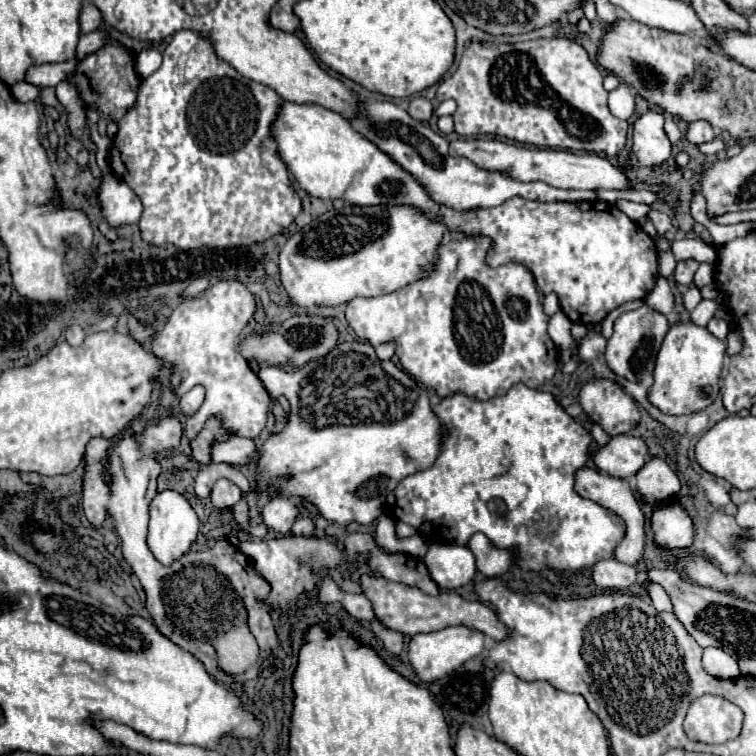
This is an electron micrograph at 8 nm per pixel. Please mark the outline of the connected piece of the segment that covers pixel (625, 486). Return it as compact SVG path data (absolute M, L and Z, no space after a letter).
M582 468L576 474L576 492L582 498L588 498L588 500L592 500L592 502L596 502L596 504L616 512L624 520L626 536L624 536L624 540L616 548L616 560L626 562L626 564L634 564L636 560L640 560L642 558L642 550L644 550L644 514L642 514L636 498L634 498L634 492L630 490L630 484L626 480L602 474L598 470Z

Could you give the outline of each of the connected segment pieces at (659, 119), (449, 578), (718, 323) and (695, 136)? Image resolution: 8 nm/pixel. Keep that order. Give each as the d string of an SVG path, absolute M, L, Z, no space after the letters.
M650 110L634 122L632 150L644 168L660 166L670 158L670 140L664 132L664 116L660 112Z
M430 544L424 564L440 590L456 590L474 580L476 560L470 548L458 544Z
M712 318L710 322L708 322L708 326L706 326L716 338L720 338L720 340L726 340L726 336L728 336L728 330L730 330L730 326L728 326L728 322L726 320L722 320L722 318Z
M698 120L698 122L692 122L688 126L688 134L686 138L692 142L692 144L704 144L704 142L712 142L716 138L716 130L704 122L704 120Z

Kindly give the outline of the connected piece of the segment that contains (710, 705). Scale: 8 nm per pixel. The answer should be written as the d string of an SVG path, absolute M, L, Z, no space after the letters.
M702 696L692 702L684 730L690 740L706 744L722 744L740 734L744 714L738 706L720 696Z

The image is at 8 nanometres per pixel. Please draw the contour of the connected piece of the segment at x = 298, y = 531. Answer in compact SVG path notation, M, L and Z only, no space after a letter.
M298 518L292 524L290 534L296 534L296 536L312 536L314 534L314 520L312 518Z

